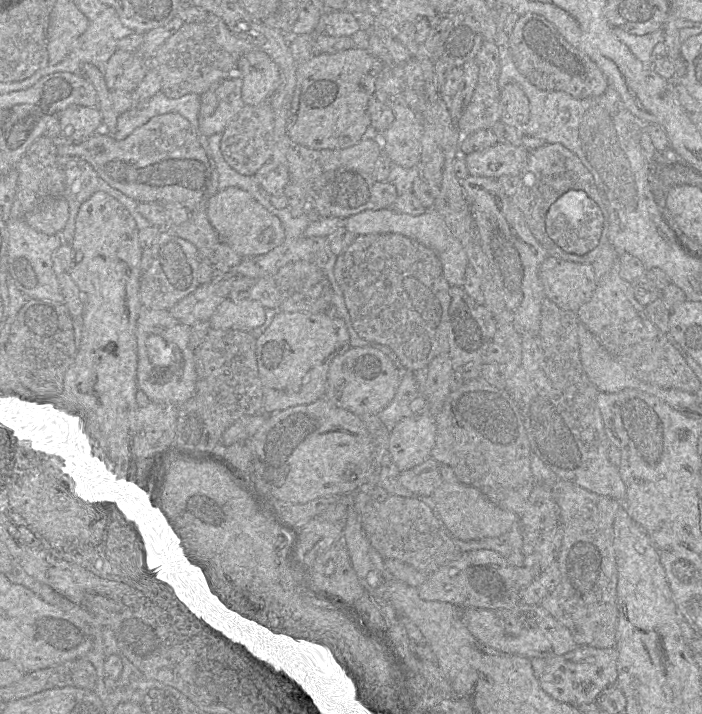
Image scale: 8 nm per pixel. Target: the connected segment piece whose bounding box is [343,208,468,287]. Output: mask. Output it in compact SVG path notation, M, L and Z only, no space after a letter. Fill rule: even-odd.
M390 208L365 210L343 219L343 225L356 236L396 233L413 239L432 249L437 254L442 265L444 277L451 287L462 287L465 284L465 270L468 266L466 251L459 239L449 229L443 217L433 209L417 216L395 212Z

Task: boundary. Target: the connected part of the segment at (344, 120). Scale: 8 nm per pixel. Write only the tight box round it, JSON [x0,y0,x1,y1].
[286,47,382,150]

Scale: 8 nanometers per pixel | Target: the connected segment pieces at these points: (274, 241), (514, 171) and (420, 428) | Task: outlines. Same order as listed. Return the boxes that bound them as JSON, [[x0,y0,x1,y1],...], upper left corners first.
[[206,186,284,258],[463,143,528,178],[388,412,435,472]]

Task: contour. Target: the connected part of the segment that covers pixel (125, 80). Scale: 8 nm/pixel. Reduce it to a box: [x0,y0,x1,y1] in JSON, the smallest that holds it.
[104,49,150,92]

